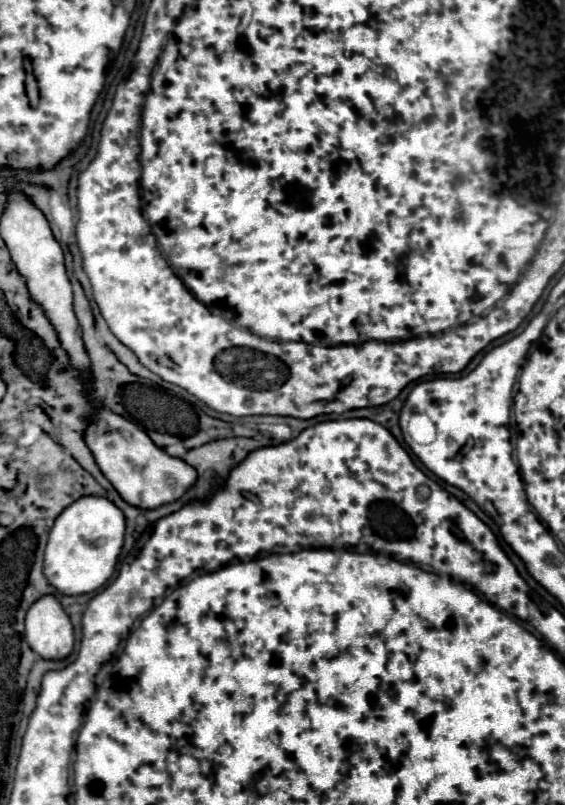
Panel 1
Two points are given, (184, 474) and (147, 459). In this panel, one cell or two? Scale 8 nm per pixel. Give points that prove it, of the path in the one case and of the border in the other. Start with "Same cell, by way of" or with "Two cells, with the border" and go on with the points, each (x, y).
Same cell, by way of (166, 467)

